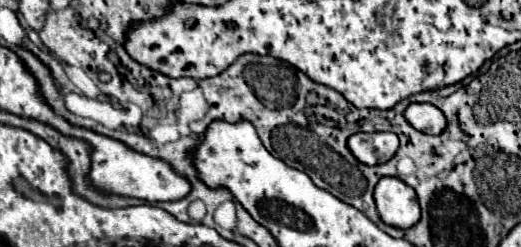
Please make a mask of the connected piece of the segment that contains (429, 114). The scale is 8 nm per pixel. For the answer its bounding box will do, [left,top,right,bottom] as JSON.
[405,104,447,134]

